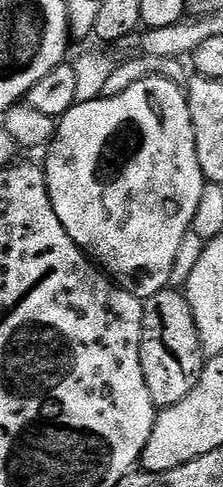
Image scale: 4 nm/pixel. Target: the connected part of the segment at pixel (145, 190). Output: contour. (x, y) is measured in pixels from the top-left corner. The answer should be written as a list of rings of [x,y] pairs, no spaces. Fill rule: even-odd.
[[[152,75],[143,81],[135,81],[135,85],[123,89],[123,93],[118,95],[107,95],[86,103],[77,103],[66,115],[61,116],[57,123],[57,132],[54,133],[44,155],[45,184],[49,190],[51,205],[55,209],[55,217],[63,221],[67,237],[71,237],[71,241],[75,241],[80,251],[85,252],[106,275],[115,277],[119,286],[136,299],[144,301],[155,293],[166,290],[170,286],[169,278],[175,265],[175,256],[179,254],[179,245],[192,228],[195,209],[199,209],[199,201],[203,197],[203,189],[207,182],[203,177],[203,169],[199,169],[199,153],[195,153],[195,129],[191,125],[189,101],[182,84],[173,83],[161,75]]]

